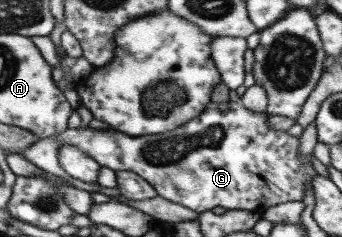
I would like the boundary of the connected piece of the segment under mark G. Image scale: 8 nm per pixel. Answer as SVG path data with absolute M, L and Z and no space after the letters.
M210 101L208 105L206 105L206 109L202 111L202 113L196 118L189 120L186 125L182 127L176 128L175 130L164 132L162 135L143 135L140 137L130 137L122 132L115 130L91 130L88 133L85 133L85 128L80 126L79 128L67 129L62 133L58 133L58 135L54 135L52 138L56 138L58 142L64 145L72 145L77 146L79 149L82 149L82 152L85 152L92 160L96 160L100 167L106 167L112 169L114 171L118 170L128 170L139 174L144 180L147 180L155 189L158 196L165 198L166 200L170 200L172 202L181 204L190 210L194 210L194 212L204 212L205 210L212 210L212 208L216 208L216 206L222 206L222 208L226 208L227 210L247 210L254 211L260 210L260 208L270 208L272 206L276 206L285 202L292 201L302 201L304 196L304 192L306 190L306 186L310 185L310 182L314 175L316 175L316 171L311 164L311 155L309 156L300 156L298 153L299 146L299 138L290 136L286 131L278 131L274 130L274 128L270 129L270 125L268 125L268 114L264 113L256 113L252 112L249 109L246 109L244 105L238 104L238 102L227 101L227 102L218 102L215 103Z

